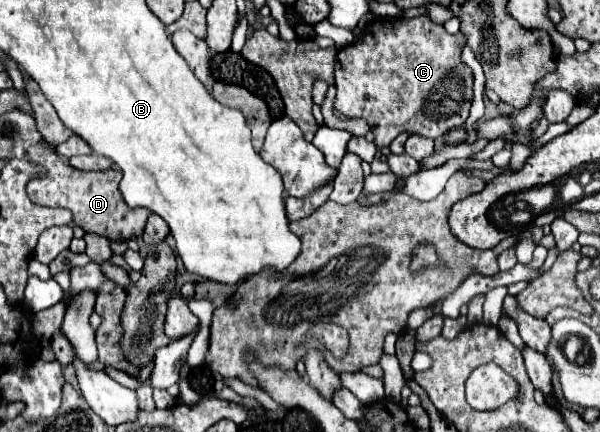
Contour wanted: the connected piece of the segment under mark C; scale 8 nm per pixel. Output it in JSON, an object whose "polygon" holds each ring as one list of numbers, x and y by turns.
{"polygon":[[414,17,414,19,374,19,374,23,362,33,360,39,356,39,352,45,344,47,338,55,336,55,336,99,334,99,334,109,346,117,360,117,360,119,366,119,366,123,370,125,372,133,376,135,376,147,382,149,382,147,388,147,390,141,398,135,398,133,416,133,416,135,422,135,422,137,430,137,430,139,436,139,440,135,444,135,448,129,452,127,460,127,464,125,464,121,468,119,468,113,470,113,470,105,472,105,472,69,464,65,460,53,462,53,462,47,466,45,466,37,464,33,456,33,456,35,450,35,442,25,438,23,432,23,428,17]]}

